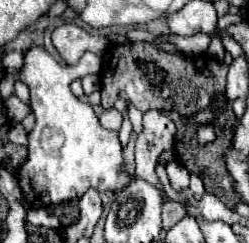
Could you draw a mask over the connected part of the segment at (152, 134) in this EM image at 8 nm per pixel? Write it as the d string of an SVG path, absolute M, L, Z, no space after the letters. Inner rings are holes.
M147 111L143 115L143 133L137 135L135 145L135 163L137 163L137 177L149 181L157 189L161 189L161 183L155 175L157 157L161 151L173 147L175 139L175 123L161 111Z

